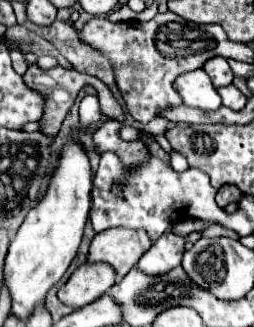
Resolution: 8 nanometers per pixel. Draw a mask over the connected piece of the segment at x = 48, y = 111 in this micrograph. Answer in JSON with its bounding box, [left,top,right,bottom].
[23,63,89,135]

